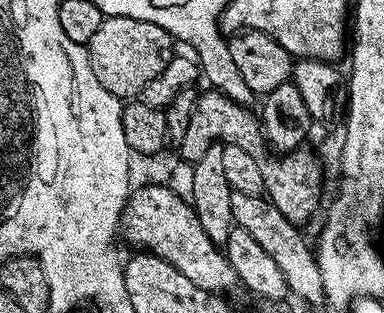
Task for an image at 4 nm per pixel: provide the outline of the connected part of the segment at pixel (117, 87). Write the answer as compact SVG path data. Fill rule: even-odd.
M106 17L105 22L91 35L88 43L91 71L95 71L95 79L111 91L111 95L122 99L133 99L144 94L147 83L171 63L175 55L175 38L163 27L155 27L155 23L147 23L143 19L130 17Z

